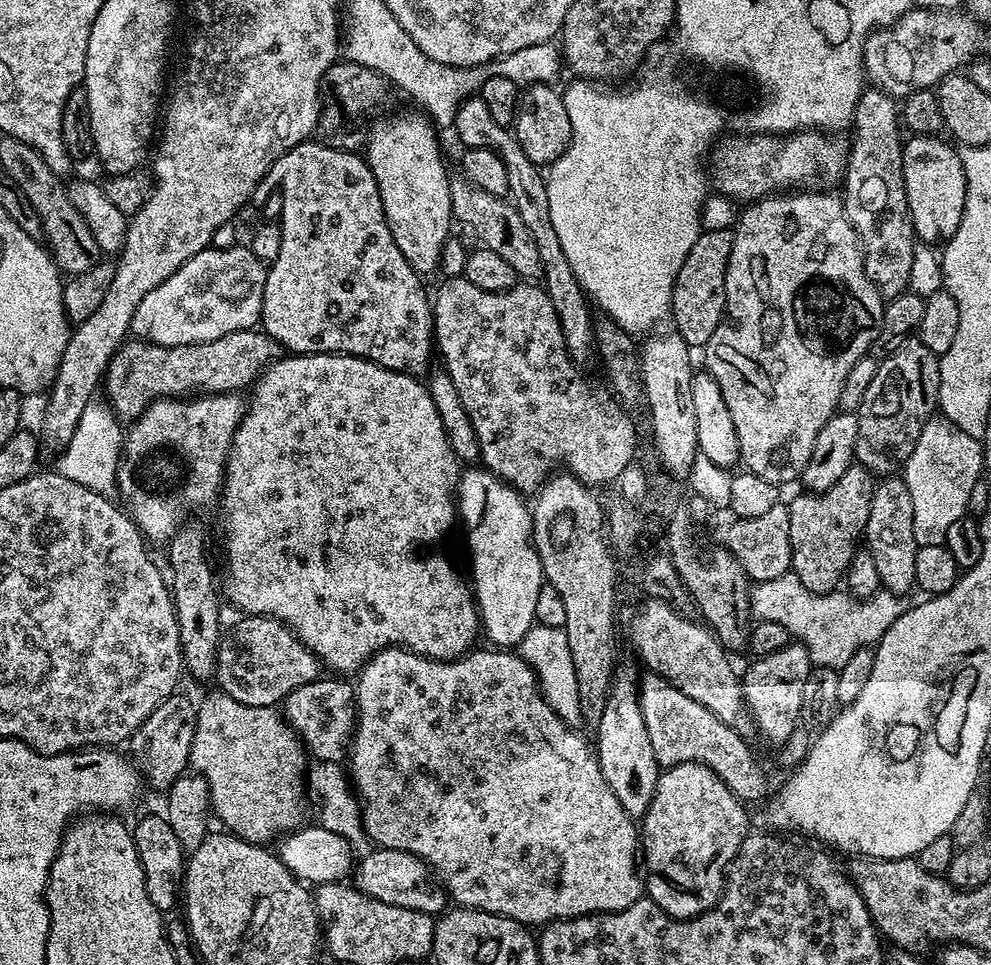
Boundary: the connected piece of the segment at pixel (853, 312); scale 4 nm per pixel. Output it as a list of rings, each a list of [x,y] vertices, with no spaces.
[[[792,190],[787,194],[765,196],[762,200],[749,203],[745,207],[748,209],[739,213],[734,225],[730,262],[726,266],[724,320],[702,349],[703,371],[710,373],[714,382],[718,382],[718,390],[722,390],[722,398],[726,398],[726,410],[730,410],[730,418],[734,421],[740,447],[740,464],[763,481],[777,486],[788,484],[791,480],[799,481],[803,477],[804,467],[806,462],[810,462],[810,454],[818,438],[818,430],[826,426],[826,422],[840,407],[842,382],[846,382],[846,374],[850,374],[850,369],[854,367],[854,362],[858,362],[858,358],[869,355],[871,344],[878,338],[886,303],[870,278],[866,278],[864,252],[860,248],[856,231],[844,215],[843,199],[837,193],[835,196],[832,192],[808,191],[812,190]]]

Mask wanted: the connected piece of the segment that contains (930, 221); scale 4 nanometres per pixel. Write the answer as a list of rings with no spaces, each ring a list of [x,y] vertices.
[[[918,135],[911,139],[903,149],[905,190],[912,215],[912,230],[925,245],[940,246],[956,233],[958,222],[962,222],[967,194],[966,174],[963,173],[959,151],[947,139]]]

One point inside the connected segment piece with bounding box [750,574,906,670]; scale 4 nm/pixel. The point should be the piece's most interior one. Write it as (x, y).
(831, 626)

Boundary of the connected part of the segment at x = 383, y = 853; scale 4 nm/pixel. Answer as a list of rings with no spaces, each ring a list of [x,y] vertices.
[[[379,846],[371,850],[373,852],[368,852],[361,860],[359,857],[355,861],[350,873],[351,883],[359,892],[370,898],[378,898],[378,902],[386,902],[390,906],[402,906],[406,910],[418,910],[429,914],[440,914],[445,911],[445,897],[432,896],[436,892],[435,886],[431,884],[434,872],[426,861],[406,850]]]

